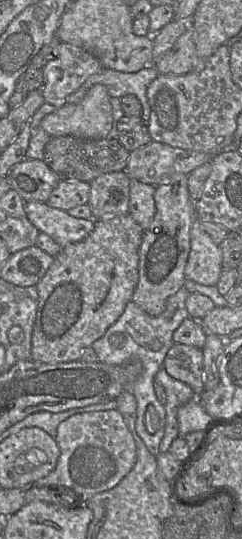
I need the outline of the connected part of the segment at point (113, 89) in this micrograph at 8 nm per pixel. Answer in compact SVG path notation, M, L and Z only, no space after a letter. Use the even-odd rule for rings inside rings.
M154 65L147 66L135 73L125 73L111 69L102 69L100 73L90 76L82 86L66 98L66 104L79 103L94 85L104 85L110 97L122 98L134 95L142 106L142 124L146 124L150 116L147 101L147 87L158 77L159 73Z

